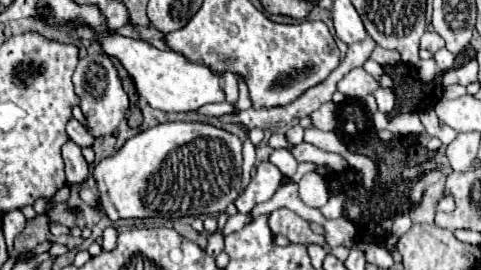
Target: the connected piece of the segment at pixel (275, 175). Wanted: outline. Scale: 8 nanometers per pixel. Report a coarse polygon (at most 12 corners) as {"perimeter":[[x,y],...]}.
{"perimeter":[[260,163],[250,185],[236,199],[248,213],[280,189],[284,175],[272,163]]}

